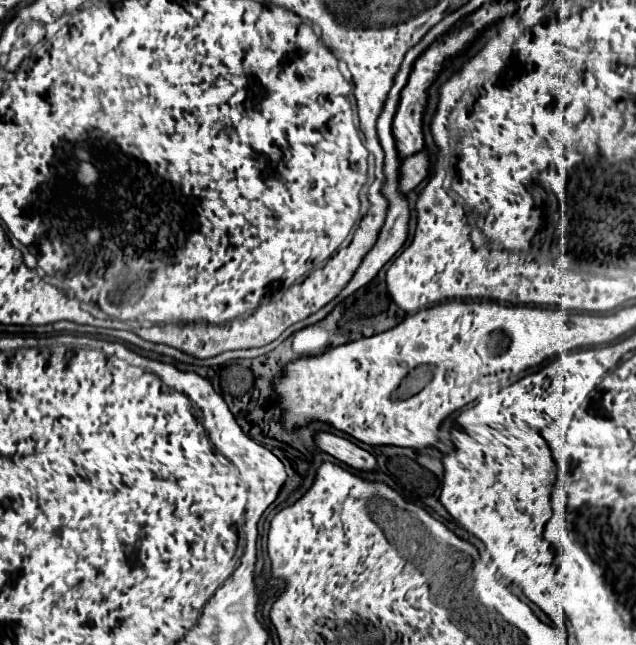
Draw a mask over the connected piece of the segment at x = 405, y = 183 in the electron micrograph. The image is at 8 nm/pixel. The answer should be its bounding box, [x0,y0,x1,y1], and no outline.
[400,151,430,193]

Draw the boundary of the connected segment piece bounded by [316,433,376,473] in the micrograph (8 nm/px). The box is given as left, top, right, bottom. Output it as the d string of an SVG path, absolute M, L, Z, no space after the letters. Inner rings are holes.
M318 433L316 443L322 451L332 455L338 463L352 467L354 471L362 471L362 473L376 471L376 459L368 451L364 451L362 447L358 447L356 443L344 437L336 437L334 433Z

